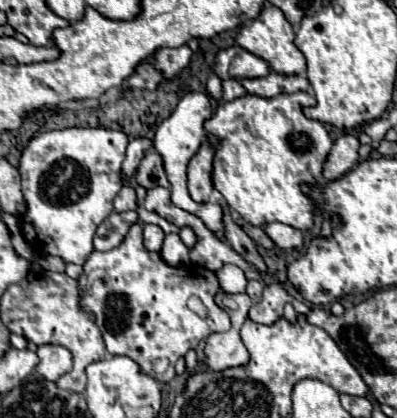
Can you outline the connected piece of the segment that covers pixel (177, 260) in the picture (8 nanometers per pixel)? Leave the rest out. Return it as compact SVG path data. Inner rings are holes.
M167 234L159 254L161 254L161 258L165 262L169 262L169 266L185 266L185 264L189 264L189 248L181 242L179 234Z

